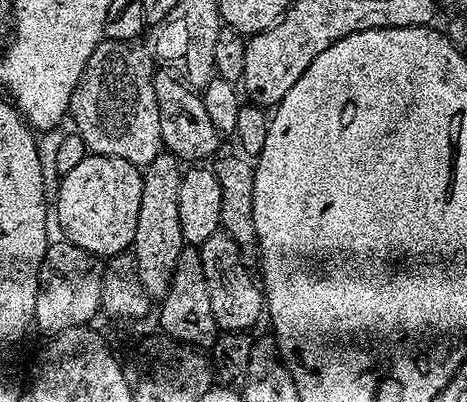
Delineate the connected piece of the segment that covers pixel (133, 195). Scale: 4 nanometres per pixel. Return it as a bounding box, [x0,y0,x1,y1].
[54,154,143,257]

